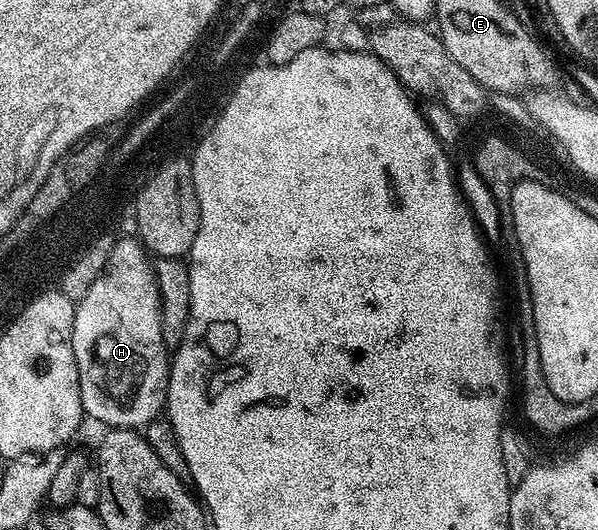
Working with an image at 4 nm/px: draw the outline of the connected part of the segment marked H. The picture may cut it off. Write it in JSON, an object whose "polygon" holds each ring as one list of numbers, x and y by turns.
{"polygon":[[119,237,115,240,112,251,109,253,108,261,97,277,93,285,89,285,89,293,75,303,75,320,73,321,73,357,77,361,77,373,79,374,79,392,81,393,81,405,84,416,88,420,96,419,99,423,104,423,107,429,142,429,154,419,160,418,164,414,167,405,167,376,169,374,169,349,161,337,161,301,159,300,159,290,155,280,155,269,149,252,138,238,124,239]]}

